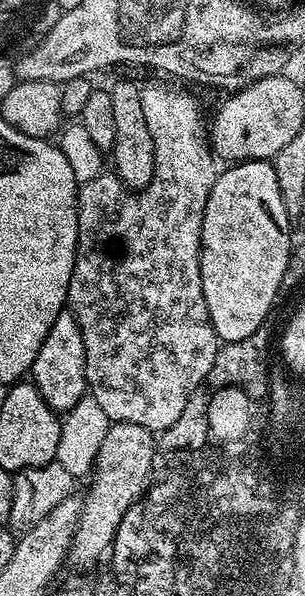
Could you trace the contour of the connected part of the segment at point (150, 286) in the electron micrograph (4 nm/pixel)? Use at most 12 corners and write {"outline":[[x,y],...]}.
{"outline":[[141,90],[155,172],[77,191],[67,307],[111,423],[167,431],[215,371],[216,156]]}

